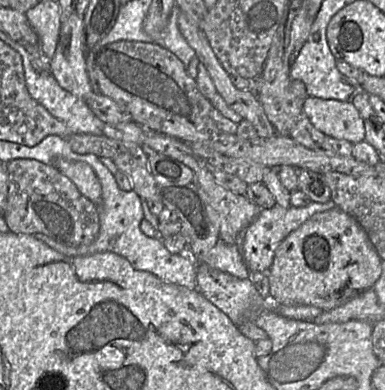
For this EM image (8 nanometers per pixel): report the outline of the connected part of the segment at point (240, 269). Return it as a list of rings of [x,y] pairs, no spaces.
[[[220,239],[217,244],[210,250],[210,252],[203,258],[203,261],[201,263],[198,262],[197,268],[200,264],[208,265],[211,268],[226,272],[239,279],[249,279],[251,282],[262,281],[264,275],[267,275],[268,273],[250,272],[245,265],[244,259],[237,244],[226,244]]]

